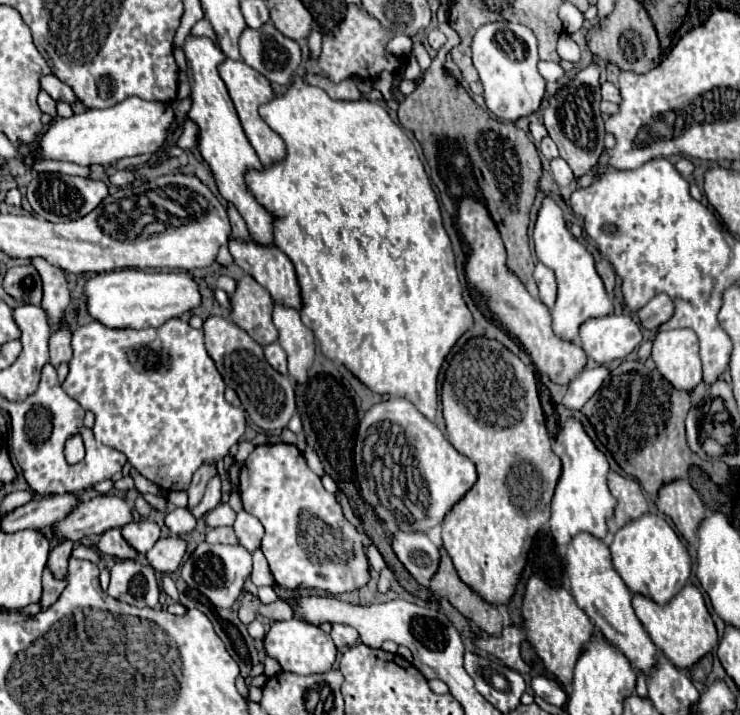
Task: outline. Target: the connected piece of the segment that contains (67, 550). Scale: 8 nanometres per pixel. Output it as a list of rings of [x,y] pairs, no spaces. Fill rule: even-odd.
[[[59,541],[51,553],[49,553],[49,561],[47,561],[47,567],[51,569],[51,573],[55,575],[55,579],[67,575],[67,559],[71,557],[74,543],[73,541]]]

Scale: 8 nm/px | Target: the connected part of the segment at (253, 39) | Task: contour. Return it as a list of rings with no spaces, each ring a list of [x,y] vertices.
[[[273,23],[261,29],[245,29],[239,39],[239,51],[243,61],[267,77],[271,83],[289,85],[301,65],[301,47],[281,35]]]

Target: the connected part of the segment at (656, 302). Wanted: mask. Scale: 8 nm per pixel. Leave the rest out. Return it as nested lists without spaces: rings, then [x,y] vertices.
[[[665,293],[655,295],[645,307],[639,309],[639,319],[645,329],[657,329],[671,315],[673,315],[673,301]]]

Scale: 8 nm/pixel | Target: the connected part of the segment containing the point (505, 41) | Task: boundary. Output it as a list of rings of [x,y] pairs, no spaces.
[[[495,21],[483,25],[473,37],[473,65],[485,89],[483,97],[487,109],[501,121],[517,121],[521,117],[529,117],[541,107],[547,89],[537,63],[537,39],[533,31],[521,23]]]

